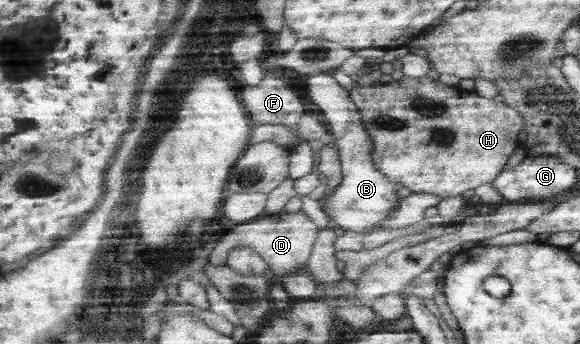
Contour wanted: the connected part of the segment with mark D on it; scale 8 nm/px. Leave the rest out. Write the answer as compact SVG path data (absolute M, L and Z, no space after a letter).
M283 210L269 216L262 215L252 222L232 226L224 232L209 254L209 262L221 266L226 263L231 252L238 247L250 247L267 262L273 275L280 279L305 269L319 232L320 230L313 223L311 217L302 210L297 213Z

